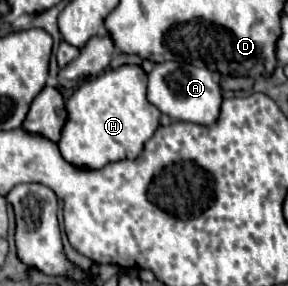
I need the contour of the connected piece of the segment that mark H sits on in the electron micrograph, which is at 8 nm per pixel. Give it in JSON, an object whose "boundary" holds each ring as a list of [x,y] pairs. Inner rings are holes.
{"boundary":[[[120,66],[102,72],[76,88],[66,100],[68,116],[58,142],[62,158],[76,168],[88,170],[104,168],[108,162],[136,158],[146,140],[150,140],[160,126],[160,110],[146,100],[146,82],[148,76],[140,66]]]}

